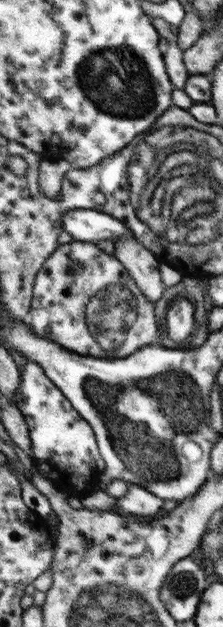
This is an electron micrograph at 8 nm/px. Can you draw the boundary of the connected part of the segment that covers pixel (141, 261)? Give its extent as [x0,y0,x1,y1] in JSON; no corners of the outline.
[113,236,165,303]

